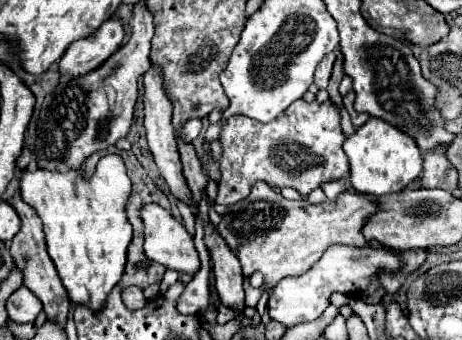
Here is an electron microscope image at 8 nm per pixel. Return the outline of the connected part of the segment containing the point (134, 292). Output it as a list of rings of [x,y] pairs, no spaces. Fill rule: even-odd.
[[[127,287],[121,293],[123,293],[123,303],[129,309],[141,309],[147,303],[147,299],[145,299],[145,295],[143,295],[143,291],[139,287]]]

